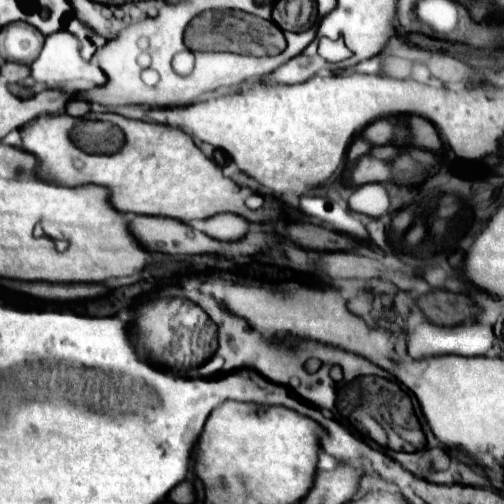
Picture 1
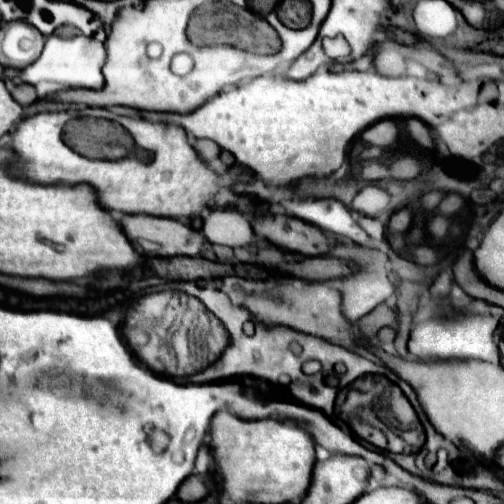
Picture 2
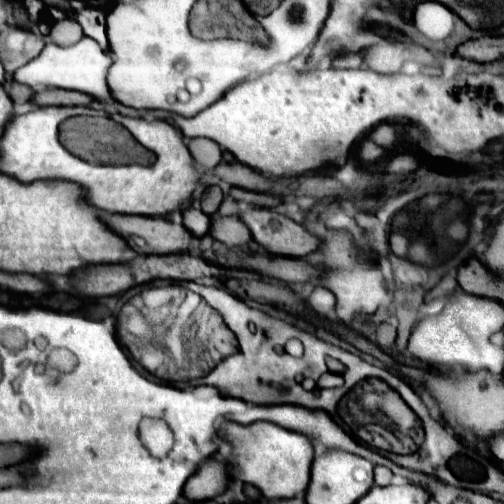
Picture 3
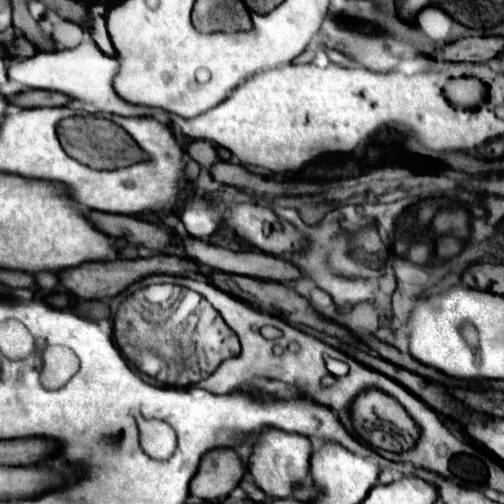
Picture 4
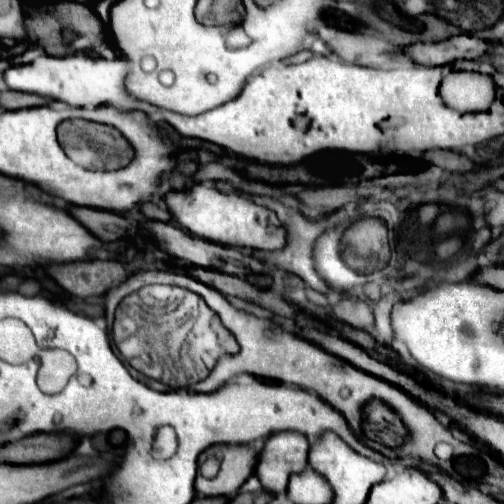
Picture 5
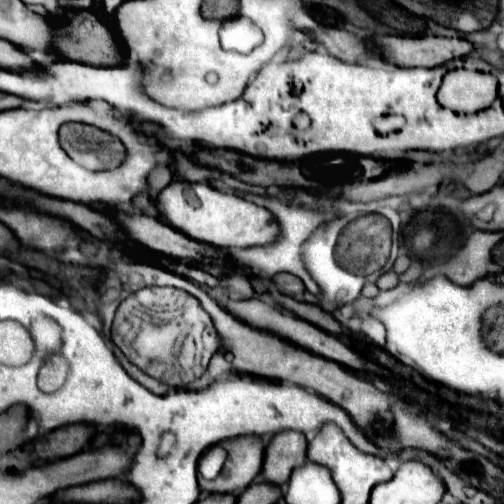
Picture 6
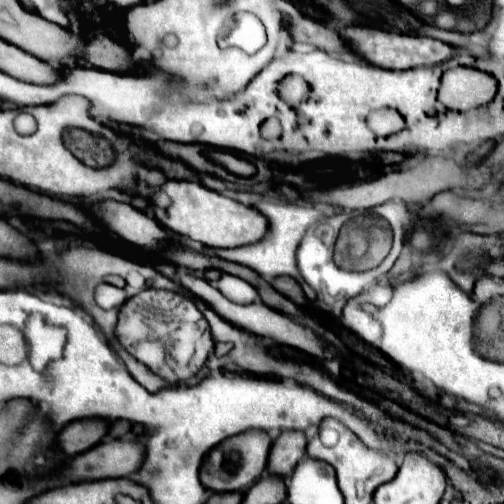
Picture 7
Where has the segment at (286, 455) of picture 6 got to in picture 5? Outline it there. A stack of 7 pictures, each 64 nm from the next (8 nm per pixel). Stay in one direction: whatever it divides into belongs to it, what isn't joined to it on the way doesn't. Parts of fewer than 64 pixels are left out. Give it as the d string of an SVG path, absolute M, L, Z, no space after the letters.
M278 432L264 444L256 476L260 478L264 490L282 494L286 492L288 478L292 472L302 472L308 464L308 440L300 432Z

